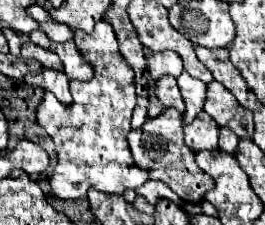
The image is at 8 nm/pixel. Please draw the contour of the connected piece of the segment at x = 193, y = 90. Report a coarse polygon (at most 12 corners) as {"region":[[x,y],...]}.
{"region":[[187,72],[177,78],[183,94],[183,122],[189,124],[203,110],[207,84]]}

